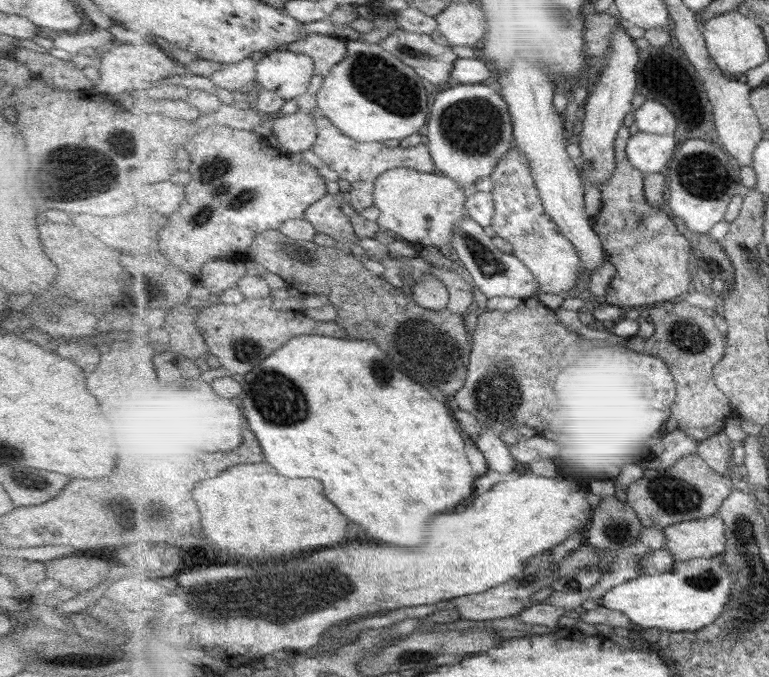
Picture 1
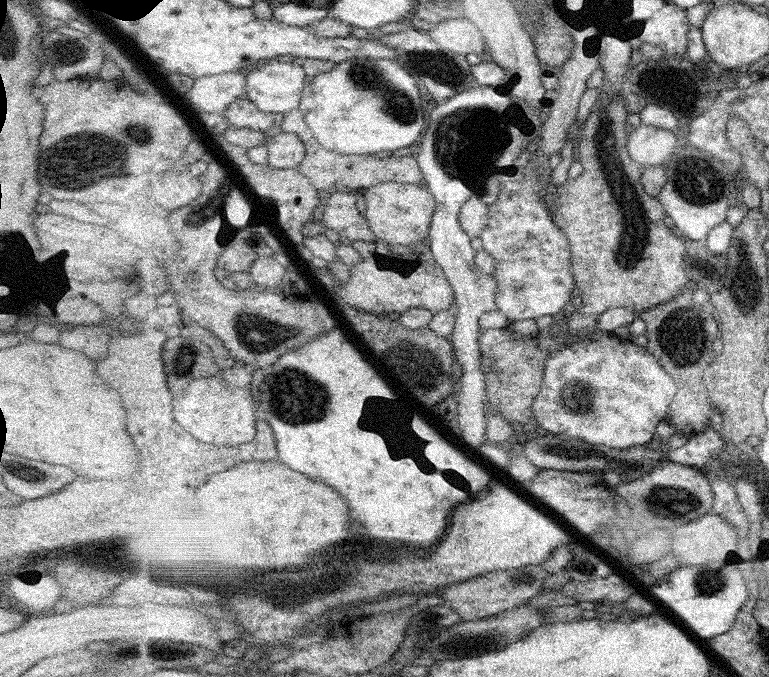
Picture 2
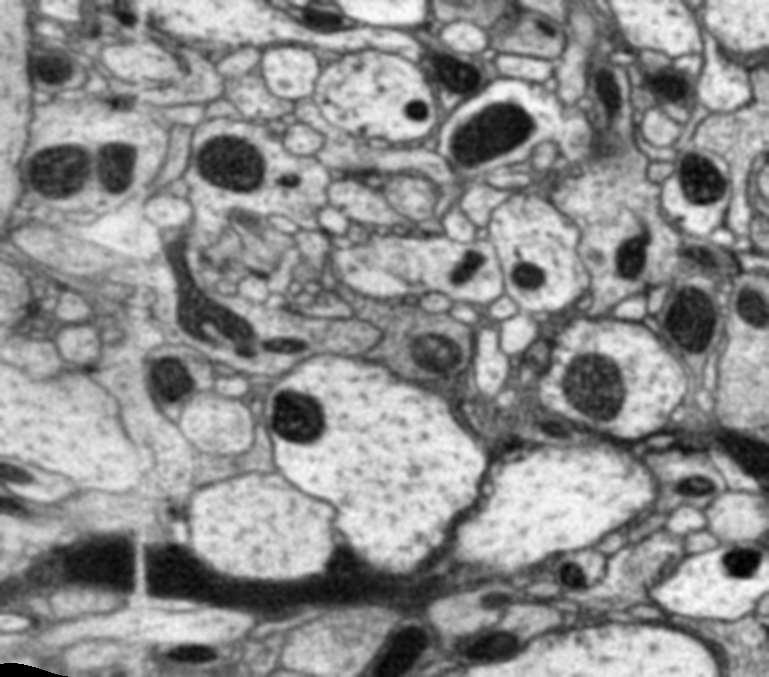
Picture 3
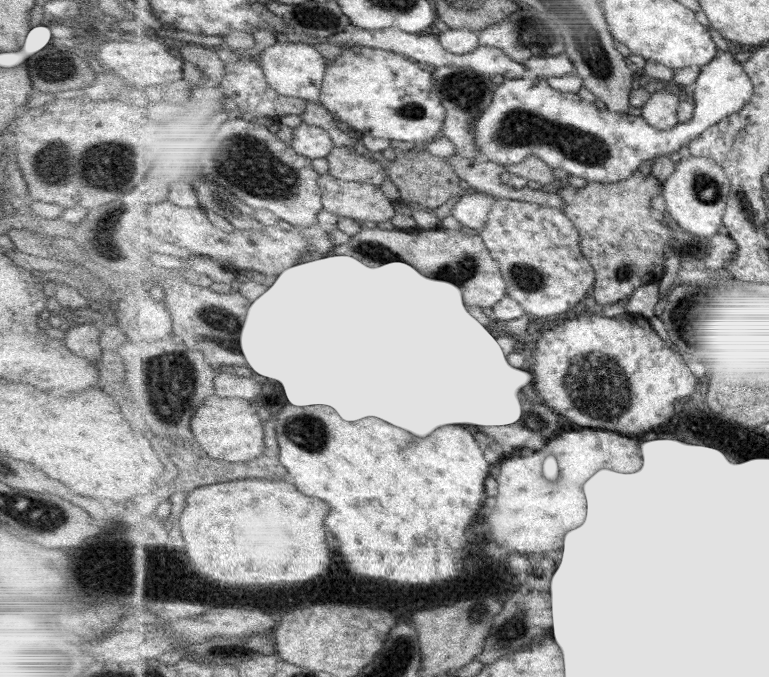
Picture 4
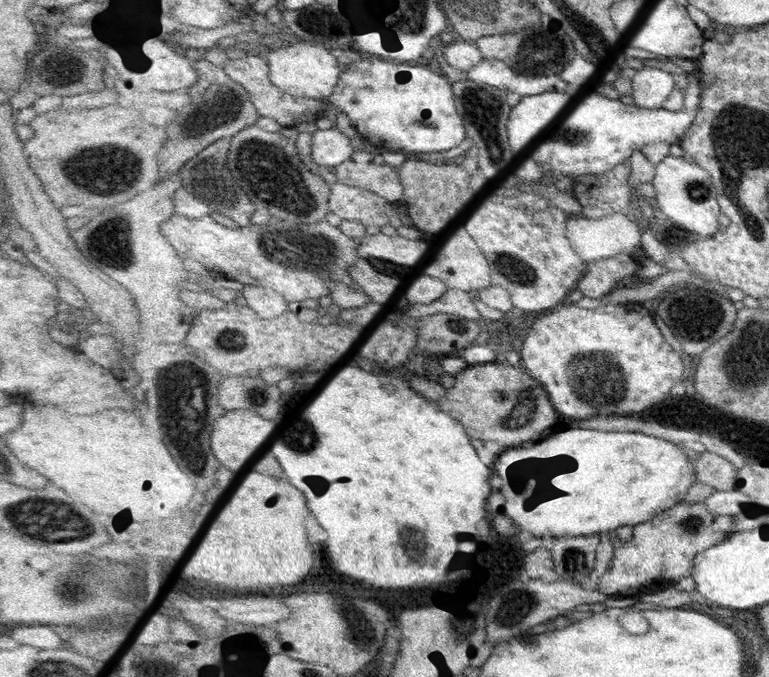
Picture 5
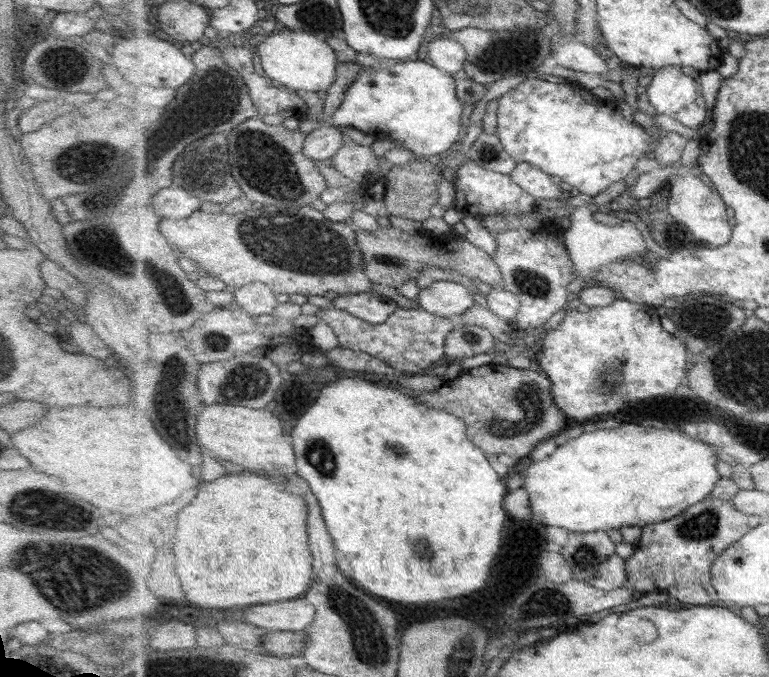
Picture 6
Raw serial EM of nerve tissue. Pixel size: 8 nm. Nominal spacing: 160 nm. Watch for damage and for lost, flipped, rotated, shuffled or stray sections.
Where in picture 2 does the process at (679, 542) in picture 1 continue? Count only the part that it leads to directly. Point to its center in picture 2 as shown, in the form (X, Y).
(710, 539)

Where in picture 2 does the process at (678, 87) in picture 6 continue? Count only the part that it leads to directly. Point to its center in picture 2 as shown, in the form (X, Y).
(651, 147)

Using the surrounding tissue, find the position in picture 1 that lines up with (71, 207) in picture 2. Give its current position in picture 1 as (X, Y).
(61, 217)

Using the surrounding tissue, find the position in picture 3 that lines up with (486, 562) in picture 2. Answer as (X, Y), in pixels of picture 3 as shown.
(475, 573)

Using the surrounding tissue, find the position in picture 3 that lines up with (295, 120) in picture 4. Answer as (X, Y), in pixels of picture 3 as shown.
(295, 120)

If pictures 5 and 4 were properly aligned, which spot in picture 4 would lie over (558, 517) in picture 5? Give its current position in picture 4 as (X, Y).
(565, 522)

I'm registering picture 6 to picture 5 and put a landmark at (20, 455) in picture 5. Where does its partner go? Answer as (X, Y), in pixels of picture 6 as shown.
(10, 447)

